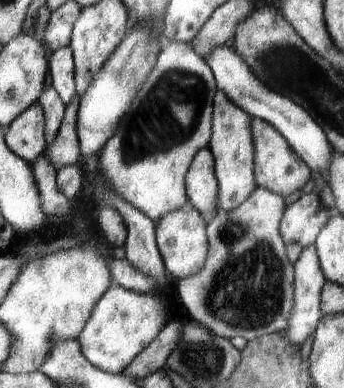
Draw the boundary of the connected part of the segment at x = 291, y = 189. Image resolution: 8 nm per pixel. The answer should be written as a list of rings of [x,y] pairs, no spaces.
[[[251,117],[251,130],[256,144],[257,185],[285,197],[287,201],[291,200],[298,194],[298,189],[302,189],[308,183],[312,175],[309,164],[293,150],[293,146],[273,124]]]

